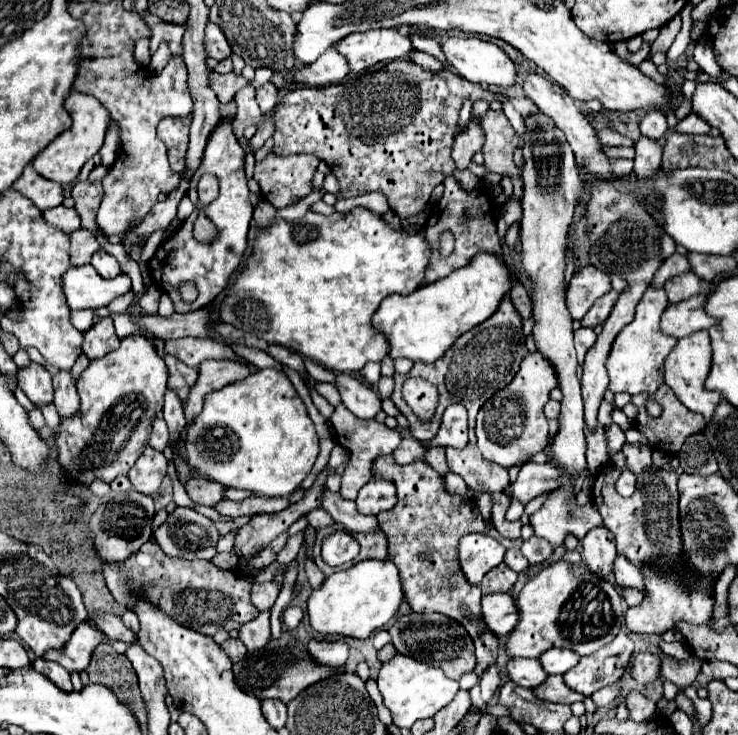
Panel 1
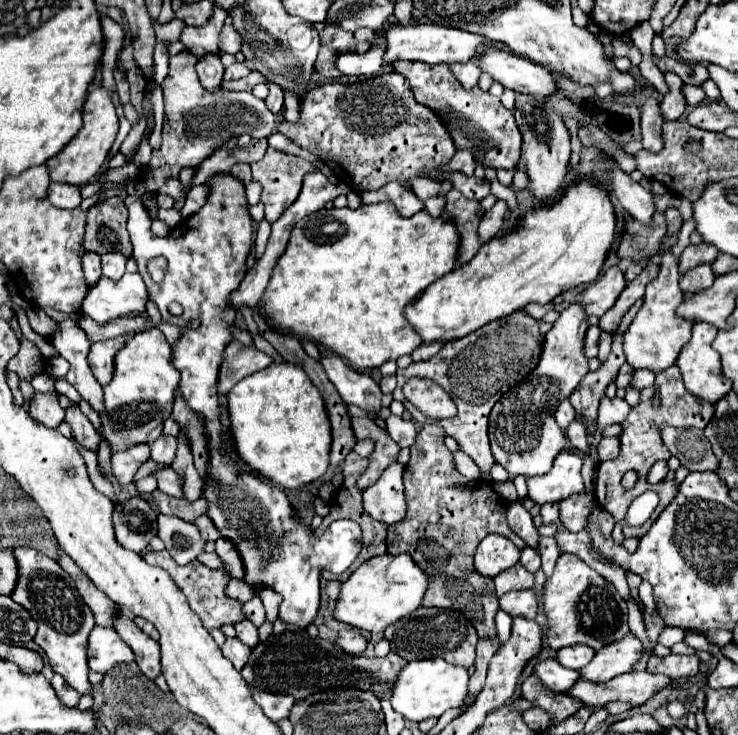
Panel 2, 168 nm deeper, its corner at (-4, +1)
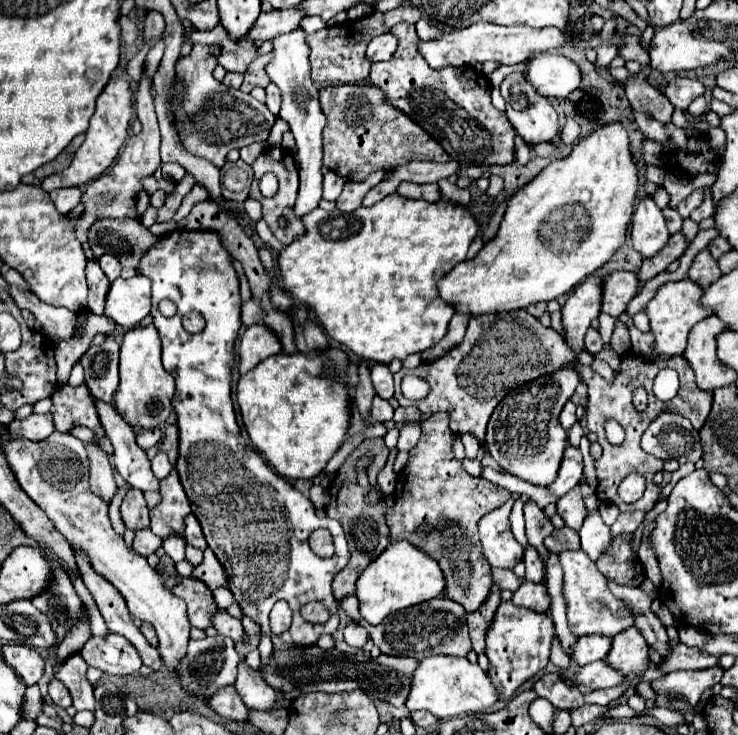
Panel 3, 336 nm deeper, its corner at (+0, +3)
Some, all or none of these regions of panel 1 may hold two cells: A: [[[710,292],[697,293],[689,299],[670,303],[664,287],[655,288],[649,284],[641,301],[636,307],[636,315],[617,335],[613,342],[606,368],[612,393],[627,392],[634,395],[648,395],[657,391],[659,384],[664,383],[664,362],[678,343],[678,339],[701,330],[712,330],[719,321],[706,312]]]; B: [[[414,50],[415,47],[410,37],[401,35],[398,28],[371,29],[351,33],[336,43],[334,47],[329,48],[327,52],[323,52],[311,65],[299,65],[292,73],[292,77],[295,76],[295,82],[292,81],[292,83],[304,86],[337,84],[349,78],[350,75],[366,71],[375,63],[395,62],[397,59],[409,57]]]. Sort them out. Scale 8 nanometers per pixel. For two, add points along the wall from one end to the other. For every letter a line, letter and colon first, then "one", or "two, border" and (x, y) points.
A: two, border (669, 304), (660, 314), (659, 328), (662, 332), (677, 339)
B: two, border (333, 48), (346, 59), (351, 74)

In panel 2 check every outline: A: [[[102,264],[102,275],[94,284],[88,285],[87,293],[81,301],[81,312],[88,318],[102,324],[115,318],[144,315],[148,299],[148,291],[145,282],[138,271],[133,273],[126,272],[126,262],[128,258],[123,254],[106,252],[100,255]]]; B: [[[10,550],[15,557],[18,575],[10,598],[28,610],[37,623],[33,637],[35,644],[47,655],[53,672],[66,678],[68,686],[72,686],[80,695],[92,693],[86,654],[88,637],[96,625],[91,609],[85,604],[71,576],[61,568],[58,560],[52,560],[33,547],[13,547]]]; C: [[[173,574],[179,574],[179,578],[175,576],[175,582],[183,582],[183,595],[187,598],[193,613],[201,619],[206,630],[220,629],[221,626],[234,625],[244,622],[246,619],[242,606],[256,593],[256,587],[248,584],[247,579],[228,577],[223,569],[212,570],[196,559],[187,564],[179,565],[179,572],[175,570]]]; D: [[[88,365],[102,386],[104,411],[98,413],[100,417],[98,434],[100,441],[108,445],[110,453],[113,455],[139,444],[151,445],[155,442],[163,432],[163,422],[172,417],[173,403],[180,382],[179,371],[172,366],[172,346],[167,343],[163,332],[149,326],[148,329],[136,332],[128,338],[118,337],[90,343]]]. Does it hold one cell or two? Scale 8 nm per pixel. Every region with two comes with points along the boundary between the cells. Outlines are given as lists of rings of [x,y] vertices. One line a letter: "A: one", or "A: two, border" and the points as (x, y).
A: two, border (125, 271), (116, 280), (101, 275)
B: one
C: two, border (230, 577), (225, 589), (226, 594), (243, 602)
D: two, border (127, 338), (114, 355), (110, 380), (102, 386)

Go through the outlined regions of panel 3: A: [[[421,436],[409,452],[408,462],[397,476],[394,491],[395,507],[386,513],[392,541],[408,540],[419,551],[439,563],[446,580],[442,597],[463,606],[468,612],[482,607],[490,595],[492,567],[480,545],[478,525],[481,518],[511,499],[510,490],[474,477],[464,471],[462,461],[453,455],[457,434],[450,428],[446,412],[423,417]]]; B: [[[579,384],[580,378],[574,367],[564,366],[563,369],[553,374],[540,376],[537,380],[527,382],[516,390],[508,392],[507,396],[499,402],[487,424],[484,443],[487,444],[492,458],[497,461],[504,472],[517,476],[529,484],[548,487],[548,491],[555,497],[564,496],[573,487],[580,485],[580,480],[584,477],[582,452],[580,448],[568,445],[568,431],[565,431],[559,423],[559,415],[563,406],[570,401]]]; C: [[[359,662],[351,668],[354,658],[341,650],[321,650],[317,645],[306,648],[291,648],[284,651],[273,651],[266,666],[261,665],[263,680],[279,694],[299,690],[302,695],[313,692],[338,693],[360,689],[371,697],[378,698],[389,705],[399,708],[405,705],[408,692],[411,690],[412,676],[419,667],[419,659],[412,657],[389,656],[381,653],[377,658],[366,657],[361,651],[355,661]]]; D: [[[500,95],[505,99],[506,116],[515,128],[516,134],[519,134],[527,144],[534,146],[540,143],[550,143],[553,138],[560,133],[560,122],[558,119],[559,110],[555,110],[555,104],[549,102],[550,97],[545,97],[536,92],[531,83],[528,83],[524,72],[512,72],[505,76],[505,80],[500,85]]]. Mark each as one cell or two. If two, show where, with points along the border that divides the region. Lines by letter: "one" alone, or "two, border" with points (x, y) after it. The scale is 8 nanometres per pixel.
A: one
B: two, border (567, 444), (564, 447), (557, 475), (548, 487)
C: one
D: one

